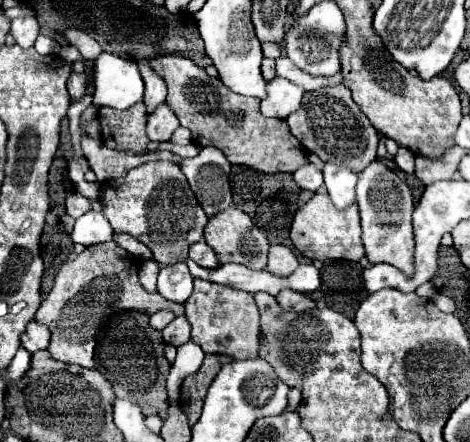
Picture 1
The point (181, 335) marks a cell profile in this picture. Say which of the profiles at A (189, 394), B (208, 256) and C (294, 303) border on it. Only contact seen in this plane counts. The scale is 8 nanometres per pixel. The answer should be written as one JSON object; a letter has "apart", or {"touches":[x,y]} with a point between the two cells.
{"A":"apart","B":"apart","C":"apart"}

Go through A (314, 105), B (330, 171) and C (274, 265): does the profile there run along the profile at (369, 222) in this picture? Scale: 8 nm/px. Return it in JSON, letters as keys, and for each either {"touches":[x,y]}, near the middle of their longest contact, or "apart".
{"A":{"touches":[367,164]},"B":{"touches":[355,188]},"C":"apart"}

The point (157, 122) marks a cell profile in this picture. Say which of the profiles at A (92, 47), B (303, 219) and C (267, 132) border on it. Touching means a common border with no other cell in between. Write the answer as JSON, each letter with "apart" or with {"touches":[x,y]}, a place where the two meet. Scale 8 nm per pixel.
{"A":"apart","B":"apart","C":{"touches":[173,111]}}

